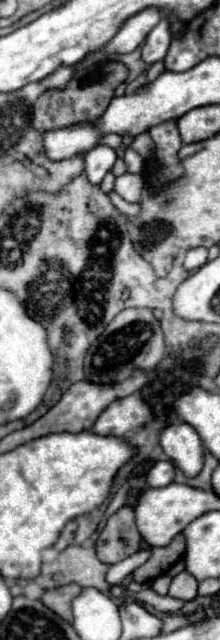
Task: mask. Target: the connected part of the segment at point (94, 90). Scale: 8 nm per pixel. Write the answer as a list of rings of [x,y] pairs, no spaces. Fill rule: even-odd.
[[[112,59],[98,61],[86,69],[76,71],[64,89],[48,89],[36,99],[32,125],[38,131],[46,133],[64,127],[74,127],[80,123],[96,123],[106,111],[106,105],[110,103],[114,89],[120,83],[124,83],[126,77],[128,77],[128,67],[122,61],[112,61]]]

